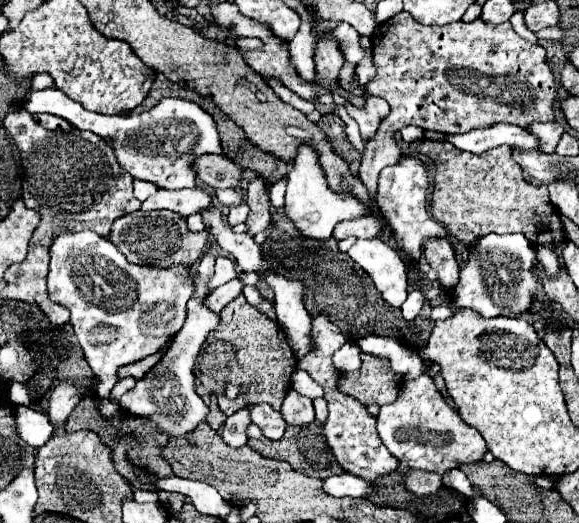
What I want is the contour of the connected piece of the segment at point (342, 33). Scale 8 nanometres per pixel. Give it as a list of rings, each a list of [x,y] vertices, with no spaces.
[[[338,24],[332,34],[336,36],[338,42],[360,42],[360,34],[356,32],[356,28],[352,28],[350,24]]]

